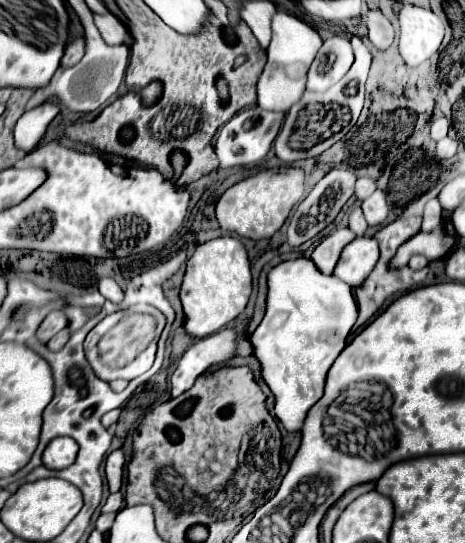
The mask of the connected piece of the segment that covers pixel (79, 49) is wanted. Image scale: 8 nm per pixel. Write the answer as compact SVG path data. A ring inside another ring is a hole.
M75 37L75 41L71 41L65 49L65 55L61 59L61 67L71 67L75 65L81 57L85 55L85 37Z

